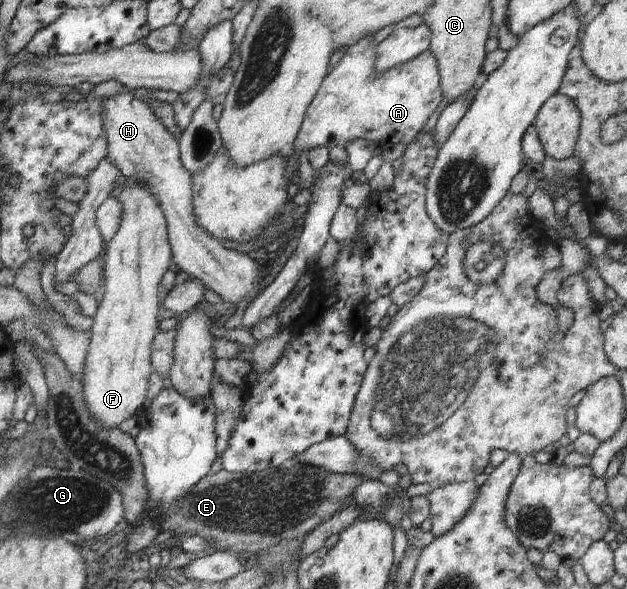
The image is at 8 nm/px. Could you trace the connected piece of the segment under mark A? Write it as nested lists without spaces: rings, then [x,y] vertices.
[[[373,35],[366,36],[348,47],[344,57],[323,80],[295,140],[295,153],[292,158],[284,158],[291,181],[294,168],[298,166],[300,151],[310,151],[316,147],[344,148],[355,140],[372,141],[382,147],[393,147],[399,143],[408,146],[442,105],[443,94],[436,59],[429,50],[410,62],[378,72],[374,66],[377,46],[372,43],[372,39]]]

